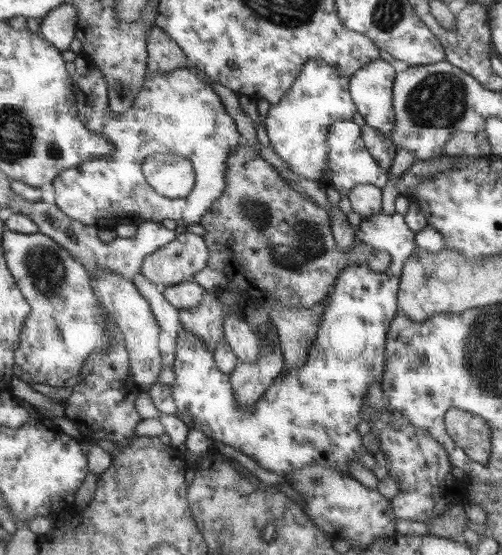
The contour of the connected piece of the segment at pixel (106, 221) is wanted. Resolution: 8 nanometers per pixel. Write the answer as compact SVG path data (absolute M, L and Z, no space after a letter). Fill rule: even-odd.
M84 49L79 52L79 55L83 57L84 60L87 60L86 62L88 64L87 72L83 77L74 75L74 82L76 82L77 87L77 108L80 110L80 118L85 122L85 125L88 126L90 131L94 131L94 134L102 134L104 138L110 139L110 142L114 143L114 148L111 156L98 157L62 172L57 179L53 181L53 186L55 187L54 203L70 217L70 219L83 223L84 225L95 226L96 228L115 228L118 224L122 223L126 225L139 225L145 220L162 221L163 219L174 219L180 226L199 224L205 213L212 207L213 201L217 200L224 193L226 185L228 185L228 180L226 180L228 174L226 174L226 171L228 171L229 153L235 152L236 148L241 147L242 135L237 131L236 124L232 117L226 113L218 95L208 84L206 84L206 82L204 82L204 80L202 80L202 77L194 75L187 67L174 69L172 72L166 74L148 71L148 73L146 73L146 83L142 86L134 106L130 108L128 112L117 114L109 105L109 84L106 75L102 74L102 69L98 70L98 68L94 66L92 59L86 55ZM157 153L181 155L182 157L188 157L189 160L192 161L193 168L196 170L196 187L194 187L193 191L190 192L188 196L178 200L166 199L165 194L158 193L157 190L149 184L144 174L145 158L156 155Z

